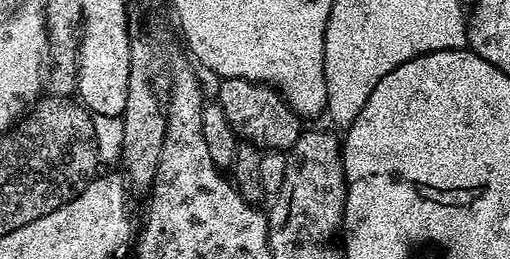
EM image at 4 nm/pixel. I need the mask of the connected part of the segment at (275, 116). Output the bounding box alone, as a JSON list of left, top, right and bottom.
[218,79,302,153]

